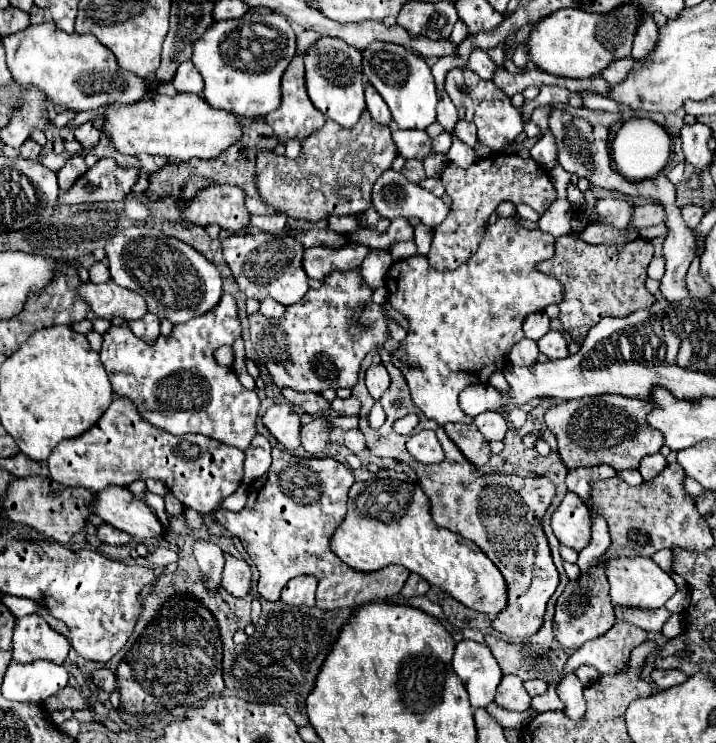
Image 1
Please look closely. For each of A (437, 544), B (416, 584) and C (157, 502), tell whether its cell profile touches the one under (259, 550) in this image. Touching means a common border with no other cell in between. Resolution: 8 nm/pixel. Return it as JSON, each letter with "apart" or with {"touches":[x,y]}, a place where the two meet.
{"A":{"touches":[346,562]},"B":{"touches":[404,582]},"C":"apart"}

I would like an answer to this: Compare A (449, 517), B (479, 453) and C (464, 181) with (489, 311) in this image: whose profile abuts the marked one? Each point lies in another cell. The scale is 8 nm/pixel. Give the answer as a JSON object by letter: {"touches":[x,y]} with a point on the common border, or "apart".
{"A":{"touches":[415,404]},"B":{"touches":[458,422]},"C":{"touches":[460,264]}}

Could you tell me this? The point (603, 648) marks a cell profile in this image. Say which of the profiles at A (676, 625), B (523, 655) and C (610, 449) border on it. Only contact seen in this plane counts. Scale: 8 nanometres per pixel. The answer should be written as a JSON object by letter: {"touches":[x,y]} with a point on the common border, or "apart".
{"A":"apart","B":{"touches":[562,668]},"C":"apart"}

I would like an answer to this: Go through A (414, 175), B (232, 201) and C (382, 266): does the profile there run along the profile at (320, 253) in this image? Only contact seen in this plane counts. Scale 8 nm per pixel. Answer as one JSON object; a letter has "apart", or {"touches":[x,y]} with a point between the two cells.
{"A":"apart","B":"apart","C":{"touches":[365,259]}}

